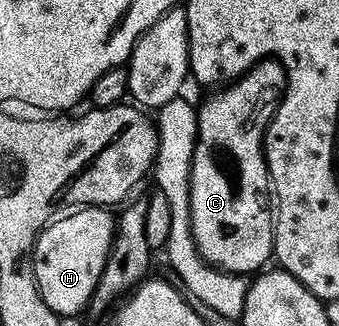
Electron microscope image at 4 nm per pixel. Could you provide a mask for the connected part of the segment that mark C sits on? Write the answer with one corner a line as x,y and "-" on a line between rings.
264,59
258,65
252,65
234,83
228,84
224,93
198,106
201,143
196,144
191,160
191,234
199,254
216,269
251,275
262,270
268,264
267,260
272,260
273,213
270,208
267,210
269,178
263,138
286,84
287,74
283,66
274,59

